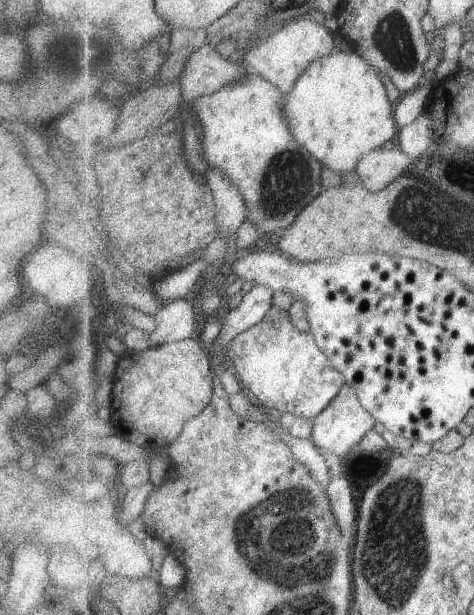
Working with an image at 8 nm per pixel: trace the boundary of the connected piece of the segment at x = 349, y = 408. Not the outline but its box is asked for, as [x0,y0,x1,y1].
[312,382,377,460]

